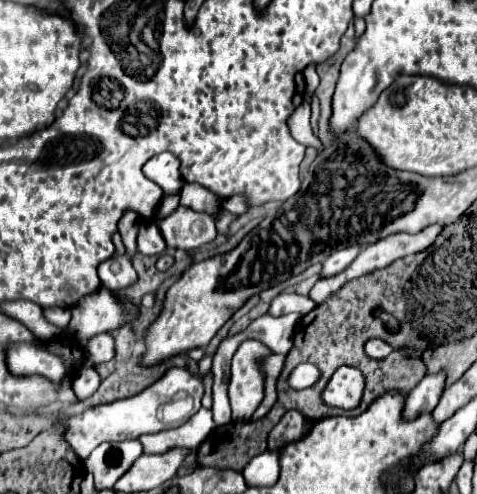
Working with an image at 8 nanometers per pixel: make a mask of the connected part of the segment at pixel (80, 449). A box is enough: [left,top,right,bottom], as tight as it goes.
[58,367,204,463]

